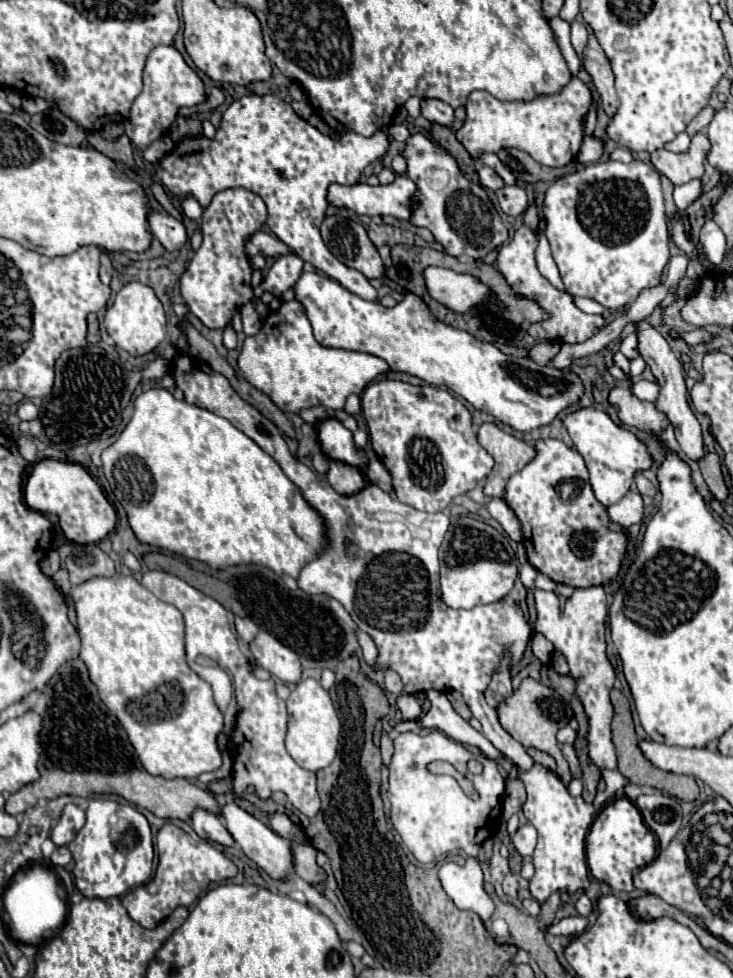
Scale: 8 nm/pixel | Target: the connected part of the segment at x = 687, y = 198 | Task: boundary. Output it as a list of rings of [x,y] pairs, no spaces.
[[[689,181],[689,183],[685,183],[685,185],[679,185],[679,187],[675,187],[675,191],[673,191],[673,201],[675,201],[675,205],[681,209],[681,211],[685,211],[697,197],[701,195],[701,181]]]

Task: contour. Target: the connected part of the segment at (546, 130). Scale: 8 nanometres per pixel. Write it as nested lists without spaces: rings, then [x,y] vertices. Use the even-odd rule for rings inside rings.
[[[573,77],[559,93],[537,95],[531,101],[501,101],[491,93],[475,91],[467,99],[467,119],[457,131],[457,139],[473,159],[479,153],[497,153],[503,147],[515,147],[529,153],[535,161],[547,167],[563,167],[571,163],[583,143],[583,121],[591,107],[589,87]]]

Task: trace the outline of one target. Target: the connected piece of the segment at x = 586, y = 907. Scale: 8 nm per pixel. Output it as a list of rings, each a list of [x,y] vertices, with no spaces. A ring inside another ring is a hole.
[[[581,893],[581,895],[579,895],[579,901],[577,901],[577,905],[575,905],[575,909],[579,911],[579,915],[587,917],[589,913],[593,913],[595,905],[593,905],[593,901],[591,901],[591,899],[589,899],[585,893]]]

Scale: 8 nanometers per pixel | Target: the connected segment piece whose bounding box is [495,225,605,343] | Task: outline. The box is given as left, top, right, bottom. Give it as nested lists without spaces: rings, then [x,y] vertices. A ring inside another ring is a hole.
[[[523,225],[523,227],[519,227],[515,231],[513,239],[499,249],[499,255],[497,255],[497,261],[495,261],[495,269],[503,275],[505,283],[511,287],[515,297],[525,297],[525,299],[535,301],[549,315],[547,319],[543,319],[539,323],[533,323],[527,329],[527,333],[533,339],[539,339],[539,341],[543,341],[543,339],[559,341],[559,343],[581,343],[581,341],[587,341],[591,335],[595,335],[595,331],[599,331],[605,325],[605,319],[601,315],[587,315],[587,313],[583,313],[581,309],[575,307],[575,303],[571,301],[571,295],[555,289],[539,273],[539,269],[535,265],[535,249],[537,249],[537,239],[531,233],[531,229],[527,229]]]

